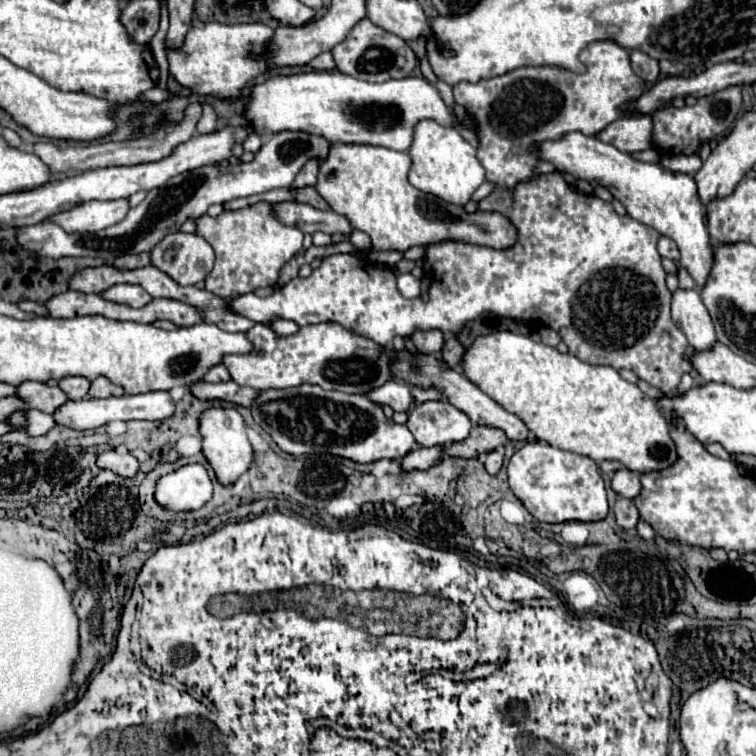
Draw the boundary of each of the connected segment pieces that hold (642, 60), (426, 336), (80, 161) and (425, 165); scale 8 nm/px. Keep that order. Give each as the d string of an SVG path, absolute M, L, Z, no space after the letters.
M630 51L630 59L632 59L632 67L634 73L638 77L642 77L648 83L656 83L660 79L660 69L658 69L658 61L648 57L642 51Z
M416 329L416 331L410 335L410 339L412 339L412 343L416 345L416 349L422 351L422 353L440 353L442 343L444 343L444 335L442 335L442 331L438 331L438 329L430 329L430 331Z
M192 103L186 109L186 117L184 123L180 123L178 127L174 127L172 131L164 133L164 135L152 135L146 139L132 139L132 141L122 141L122 143L92 143L86 147L68 147L68 149L58 149L52 143L36 143L36 155L54 171L54 173L80 173L80 171L88 171L88 169L100 169L100 167L116 167L116 165L140 165L140 163L154 163L160 159L166 159L168 155L172 155L172 151L186 143L192 133L196 133L196 123L202 115L202 105Z
M422 121L414 129L414 141L410 147L412 169L408 173L410 183L430 195L446 199L448 203L466 205L472 193L486 181L486 171L476 157L476 147L472 147L456 129L442 127L434 121Z

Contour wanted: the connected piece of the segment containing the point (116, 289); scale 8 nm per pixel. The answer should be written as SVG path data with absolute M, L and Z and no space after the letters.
M122 283L122 285L112 285L110 289L100 293L106 301L114 301L114 303L122 303L128 307L144 307L146 303L150 303L150 295L138 287L138 285L130 285L130 283Z

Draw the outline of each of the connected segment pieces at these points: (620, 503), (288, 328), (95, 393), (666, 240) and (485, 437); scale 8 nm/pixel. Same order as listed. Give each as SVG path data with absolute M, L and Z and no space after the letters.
M618 497L618 499L616 499L616 503L614 503L614 513L616 513L616 523L618 523L618 527L622 527L624 531L634 529L636 523L640 521L638 509L636 509L634 501L632 501L632 499L626 499L626 497Z
M272 319L270 323L266 323L276 335L294 335L300 327L298 323L294 321L288 321L288 319Z
M98 377L92 381L88 395L90 397L112 397L112 395L120 397L120 395L124 395L124 391L122 391L122 387L110 383L106 377Z
M660 237L660 241L658 241L658 253L660 253L662 257L672 259L674 263L678 263L678 261L680 261L678 247L676 247L676 243L674 243L670 237Z
M474 427L470 437L458 443L450 443L444 447L444 453L450 457L478 457L480 453L494 451L500 445L506 445L506 435L504 431L498 431L494 427Z

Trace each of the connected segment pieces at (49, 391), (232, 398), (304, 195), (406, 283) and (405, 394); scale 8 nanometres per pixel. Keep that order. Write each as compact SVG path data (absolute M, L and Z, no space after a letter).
M24 381L16 387L14 393L18 399L22 399L26 403L26 407L30 409L38 409L44 413L54 413L56 407L60 407L62 403L66 403L66 395L62 395L62 391L58 391L58 387L50 387L46 383L38 383L38 381Z
M226 381L226 383L198 383L190 387L192 395L196 395L198 399L224 399L242 407L250 407L252 401L260 395L260 391L252 389L252 387L242 387L236 385L234 381Z
M304 187L302 191L292 191L294 195L296 195L296 199L300 201L300 203L308 203L308 205L312 205L312 207L316 207L316 209L330 209L328 207L328 203L320 197L320 193L316 191L316 187Z
M412 273L400 275L398 281L396 281L396 285L398 285L400 295L406 297L406 299L414 299L414 297L420 295L420 279L416 279Z
M390 379L382 387L376 387L368 393L370 401L378 405L390 405L394 411L406 411L414 401L410 395L410 387L400 379Z

